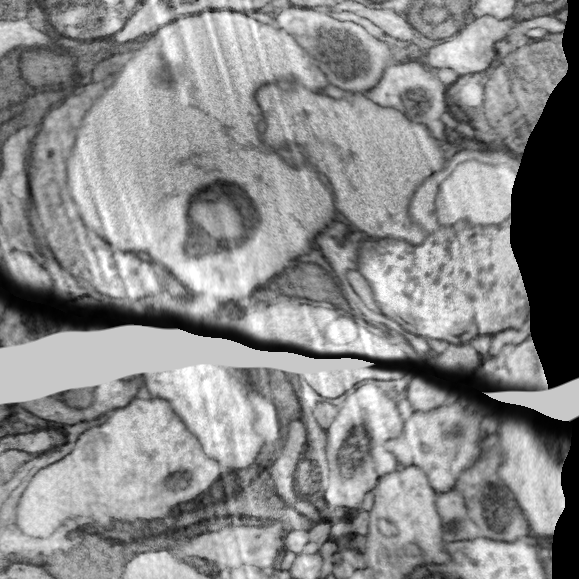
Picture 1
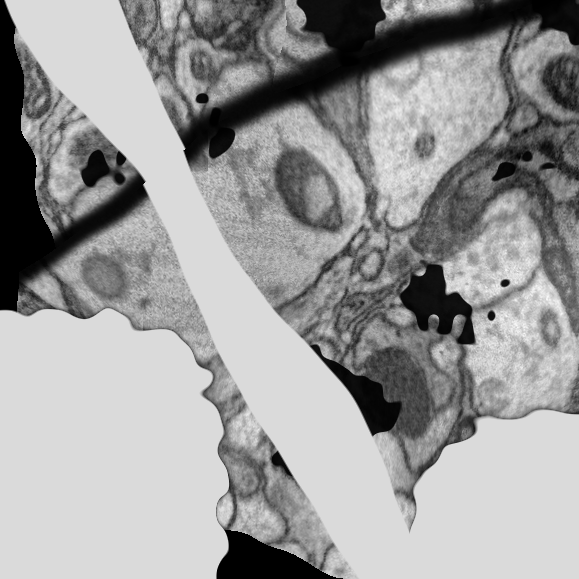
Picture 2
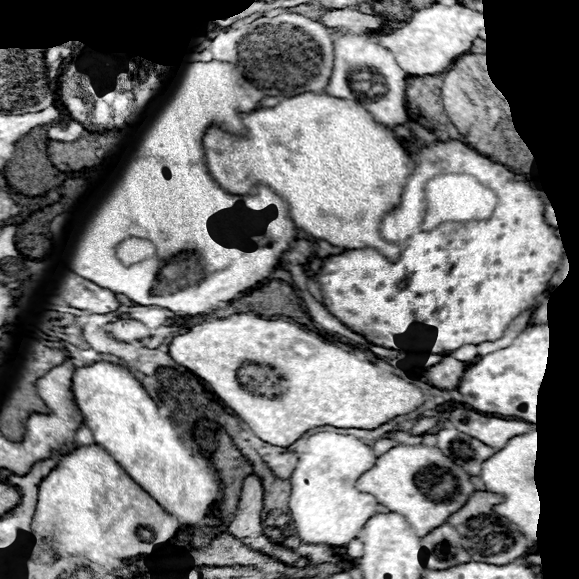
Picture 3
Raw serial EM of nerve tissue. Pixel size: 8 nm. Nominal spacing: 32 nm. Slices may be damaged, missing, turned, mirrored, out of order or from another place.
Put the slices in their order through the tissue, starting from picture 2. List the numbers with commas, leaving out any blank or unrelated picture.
2, 1, 3

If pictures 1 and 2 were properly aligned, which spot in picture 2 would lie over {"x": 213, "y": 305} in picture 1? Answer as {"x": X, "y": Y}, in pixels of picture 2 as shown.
{"x": 367, "y": 217}

